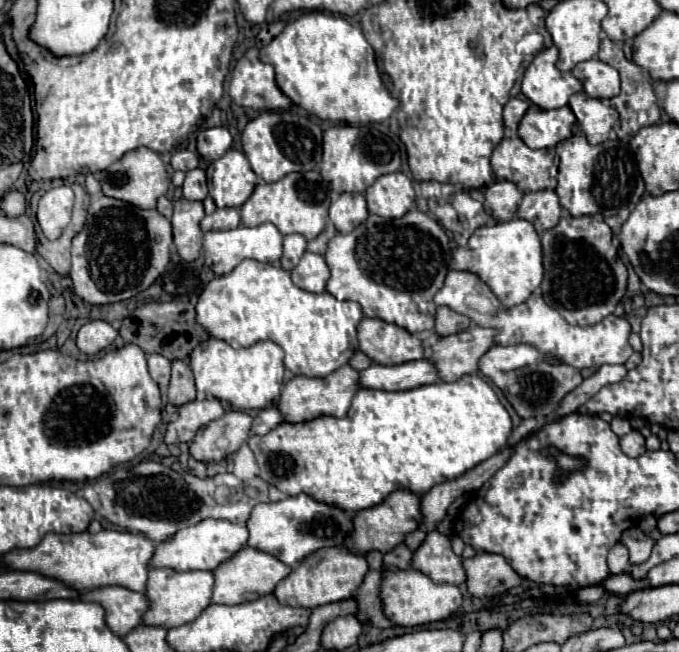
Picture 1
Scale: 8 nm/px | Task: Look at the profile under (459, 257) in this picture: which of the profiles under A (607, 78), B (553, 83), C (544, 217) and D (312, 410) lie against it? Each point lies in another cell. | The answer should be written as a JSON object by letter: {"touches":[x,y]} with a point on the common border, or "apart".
{"A":"apart","B":"apart","C":{"touches":[530,223]},"D":"apart"}

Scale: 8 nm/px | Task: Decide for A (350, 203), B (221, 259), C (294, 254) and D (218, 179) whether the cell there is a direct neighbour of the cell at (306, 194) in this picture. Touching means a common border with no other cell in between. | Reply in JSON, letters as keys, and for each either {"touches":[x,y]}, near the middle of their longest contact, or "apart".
{"A":{"touches":[327,210]},"B":{"touches":[265,223]},"C":{"touches":[297,233]},"D":{"touches":[250,194]}}

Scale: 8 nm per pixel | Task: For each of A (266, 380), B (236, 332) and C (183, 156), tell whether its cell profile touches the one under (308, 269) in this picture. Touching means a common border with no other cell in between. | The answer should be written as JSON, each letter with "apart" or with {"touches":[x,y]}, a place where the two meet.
{"A":"apart","B":{"touches":[302,288]},"C":"apart"}

